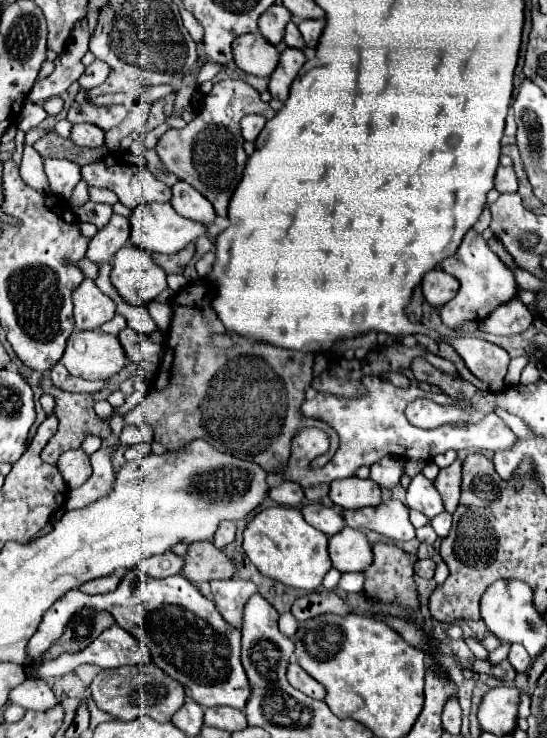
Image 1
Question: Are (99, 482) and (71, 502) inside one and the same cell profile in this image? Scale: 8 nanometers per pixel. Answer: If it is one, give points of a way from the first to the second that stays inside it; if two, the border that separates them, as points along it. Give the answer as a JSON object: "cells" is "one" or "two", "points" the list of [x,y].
{"cells":"one","points":[[91,482]]}

